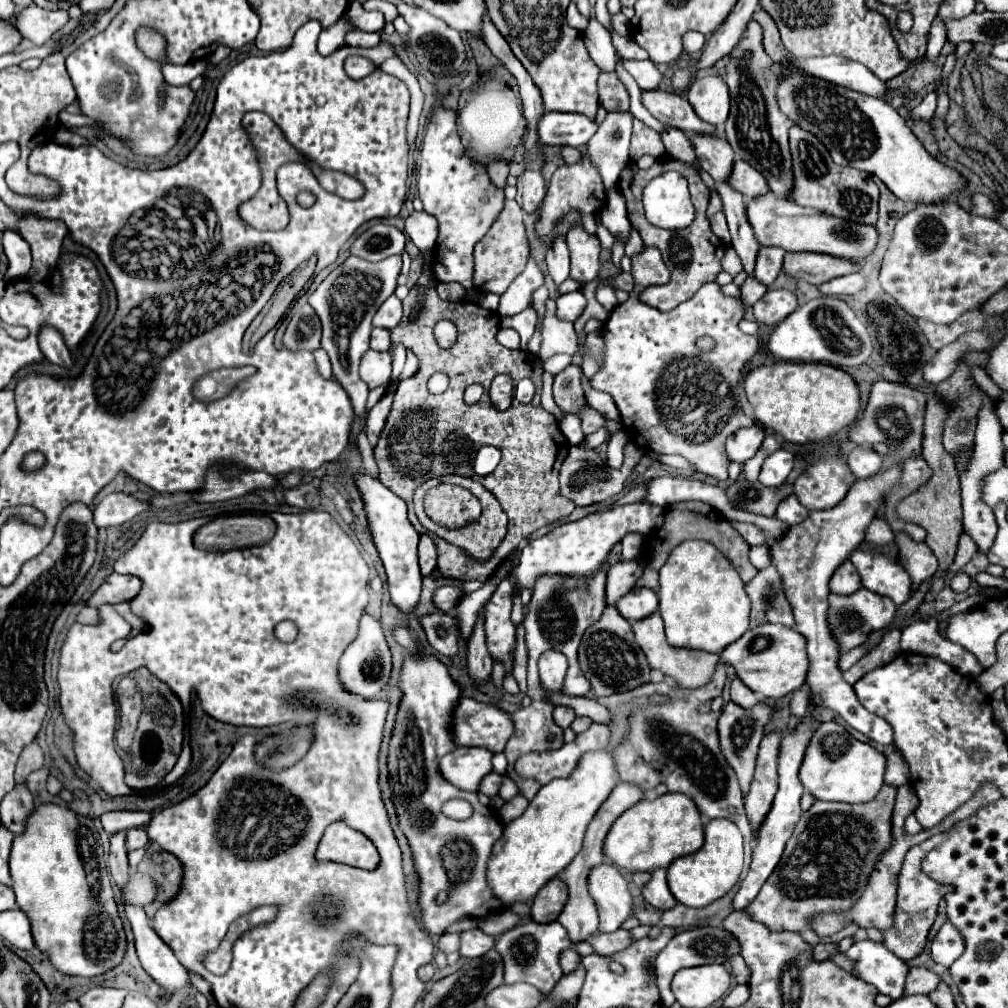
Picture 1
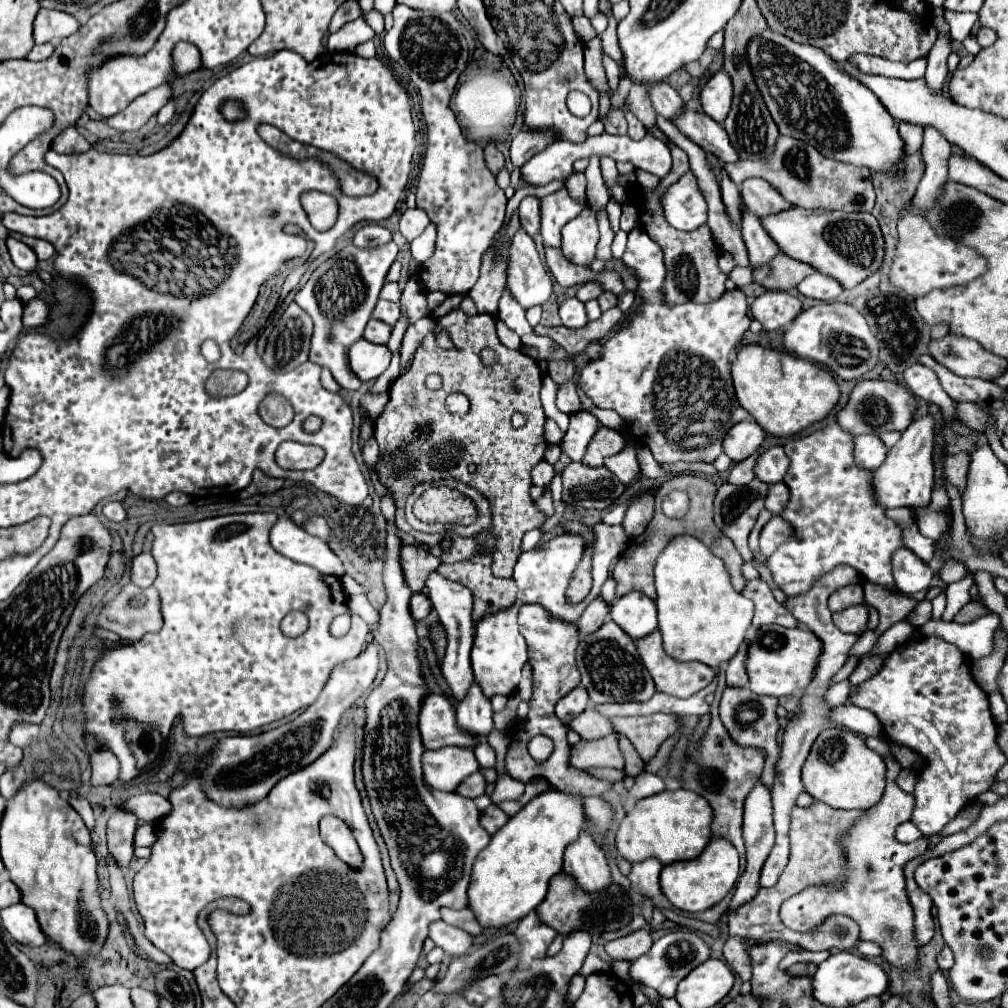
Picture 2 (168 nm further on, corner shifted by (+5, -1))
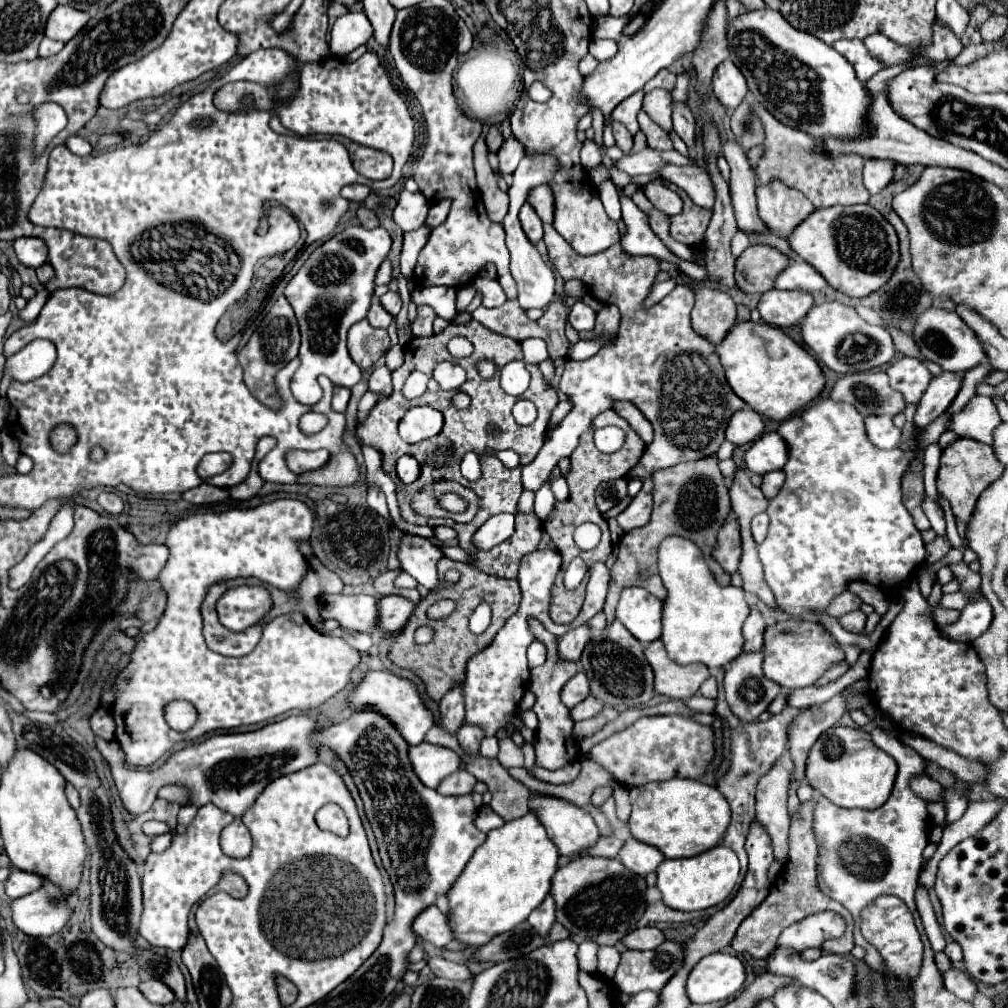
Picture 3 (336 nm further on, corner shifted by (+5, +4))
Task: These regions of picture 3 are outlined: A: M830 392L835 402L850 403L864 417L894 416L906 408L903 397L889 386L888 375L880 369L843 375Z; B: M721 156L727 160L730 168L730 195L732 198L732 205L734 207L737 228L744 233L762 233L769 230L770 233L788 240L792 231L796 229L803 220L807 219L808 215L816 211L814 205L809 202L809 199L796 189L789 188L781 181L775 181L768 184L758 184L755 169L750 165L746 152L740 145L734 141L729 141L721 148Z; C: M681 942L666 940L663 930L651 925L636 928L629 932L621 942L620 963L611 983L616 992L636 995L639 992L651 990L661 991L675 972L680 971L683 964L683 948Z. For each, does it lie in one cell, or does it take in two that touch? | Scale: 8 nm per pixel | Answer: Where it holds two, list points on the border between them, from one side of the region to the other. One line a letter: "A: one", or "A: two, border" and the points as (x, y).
A: one
B: two, border (758, 184), (755, 187), (756, 210), (758, 217), (767, 229)
C: two, border (665, 939), (654, 949), (623, 948)

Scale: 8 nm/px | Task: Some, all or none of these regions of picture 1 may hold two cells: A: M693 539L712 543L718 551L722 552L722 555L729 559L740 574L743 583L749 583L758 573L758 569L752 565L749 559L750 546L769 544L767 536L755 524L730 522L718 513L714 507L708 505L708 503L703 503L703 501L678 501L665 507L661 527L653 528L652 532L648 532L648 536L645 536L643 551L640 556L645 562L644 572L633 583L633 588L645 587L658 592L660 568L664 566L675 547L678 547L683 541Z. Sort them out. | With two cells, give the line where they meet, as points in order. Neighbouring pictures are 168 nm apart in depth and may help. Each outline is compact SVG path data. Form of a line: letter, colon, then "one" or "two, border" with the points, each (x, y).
A: two, border (731, 522), (731, 526), (750, 545)

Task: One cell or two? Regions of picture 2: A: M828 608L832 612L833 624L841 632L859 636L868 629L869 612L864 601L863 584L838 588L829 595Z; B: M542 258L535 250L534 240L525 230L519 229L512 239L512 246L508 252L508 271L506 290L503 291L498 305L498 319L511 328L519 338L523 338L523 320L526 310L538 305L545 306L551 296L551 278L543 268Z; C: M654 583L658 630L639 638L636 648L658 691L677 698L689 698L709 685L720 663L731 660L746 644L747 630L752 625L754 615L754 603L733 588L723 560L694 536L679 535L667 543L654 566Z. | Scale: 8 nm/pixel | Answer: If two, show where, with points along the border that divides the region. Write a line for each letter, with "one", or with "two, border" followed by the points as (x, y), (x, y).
A: two, border (864, 601), (848, 606), (832, 613)
B: two, border (506, 288), (509, 294), (525, 311)
C: two, border (658, 629), (661, 645), (666, 653), (681, 661), (695, 660), (705, 663), (715, 670)

